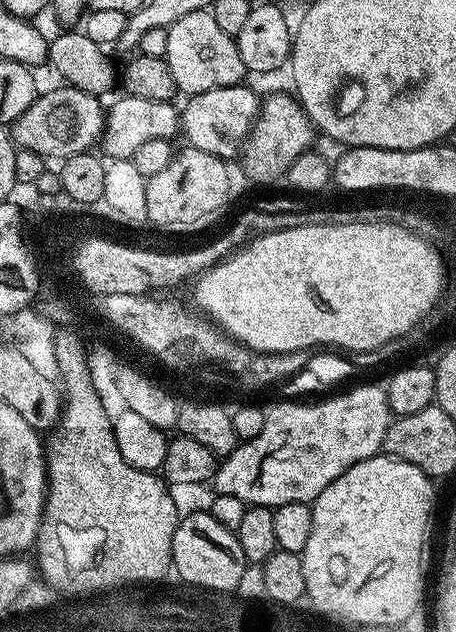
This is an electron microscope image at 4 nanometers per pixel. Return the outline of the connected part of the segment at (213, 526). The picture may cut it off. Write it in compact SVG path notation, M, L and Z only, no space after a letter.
M211 511L192 512L183 517L172 536L172 566L175 575L180 575L185 585L197 584L201 590L213 593L232 594L244 580L246 561L242 546L238 546L235 532L226 530L222 522L212 516Z

